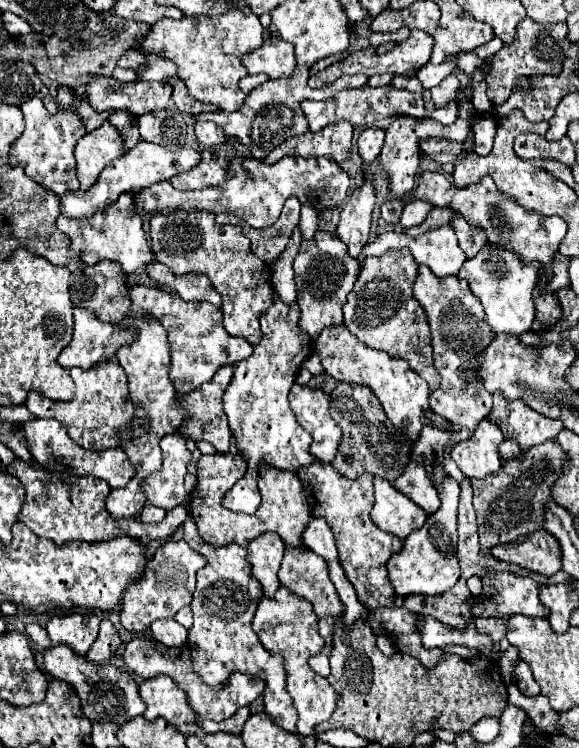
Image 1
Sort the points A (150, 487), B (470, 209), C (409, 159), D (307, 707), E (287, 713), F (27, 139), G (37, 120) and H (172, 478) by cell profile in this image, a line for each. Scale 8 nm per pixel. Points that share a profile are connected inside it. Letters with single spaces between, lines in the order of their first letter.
A H
B
C
D
E
F G

